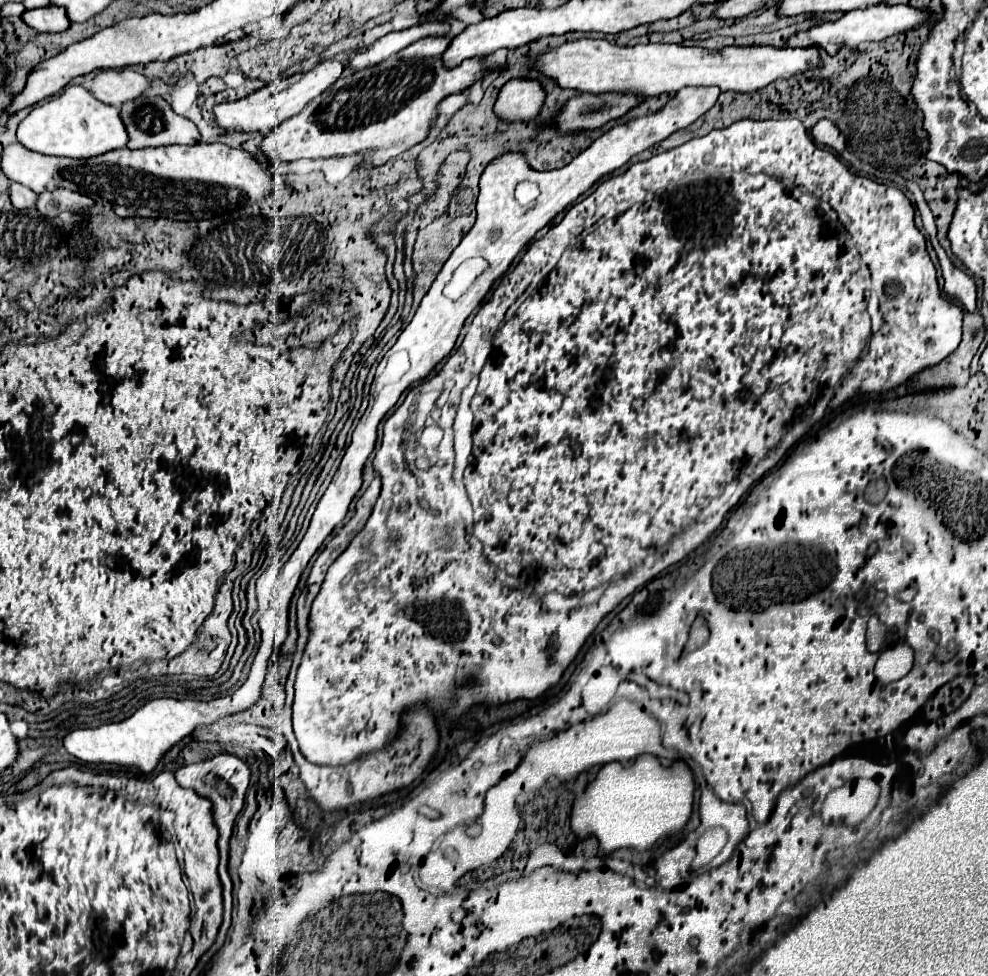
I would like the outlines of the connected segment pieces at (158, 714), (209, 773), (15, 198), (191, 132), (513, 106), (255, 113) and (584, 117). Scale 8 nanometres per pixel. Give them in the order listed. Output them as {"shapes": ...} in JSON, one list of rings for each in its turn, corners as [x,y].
{"shapes":[[[[243,685],[233,693],[233,705],[217,705],[217,701],[195,701],[195,699],[153,699],[137,709],[131,717],[119,723],[103,723],[93,729],[75,729],[65,739],[65,749],[85,763],[115,763],[115,765],[135,765],[145,773],[151,773],[165,753],[177,745],[183,737],[191,735],[197,727],[211,725],[221,717],[241,713],[257,703],[263,695],[261,685]]],[[[221,753],[213,759],[199,761],[199,763],[185,765],[185,767],[177,769],[175,777],[183,787],[195,789],[201,797],[205,797],[213,803],[213,819],[215,819],[215,825],[219,829],[219,839],[229,839],[231,831],[233,831],[235,817],[243,809],[243,803],[245,803],[243,797],[245,797],[245,791],[249,785],[249,767],[245,765],[245,761],[241,761],[235,755]]],[[[11,183],[11,203],[17,207],[17,209],[29,209],[29,207],[35,207],[37,205],[37,199],[39,195],[33,193],[31,189],[19,185],[19,183]]],[[[139,97],[133,101],[127,101],[121,107],[121,119],[127,127],[129,133],[129,149],[143,149],[147,145],[175,145],[175,143],[183,143],[183,145],[193,145],[199,143],[201,133],[197,129],[197,125],[181,115],[177,115],[171,105],[163,99],[163,97]]],[[[511,79],[507,81],[493,105],[493,113],[501,121],[509,123],[529,123],[539,117],[545,105],[547,91],[537,79]]],[[[349,51],[339,53],[335,59],[317,65],[317,69],[313,69],[309,73],[297,73],[297,75],[291,75],[283,81],[273,81],[245,99],[239,99],[233,103],[221,103],[215,107],[215,121],[225,131],[261,131],[261,133],[267,133],[269,129],[277,127],[281,121],[293,117],[309,101],[313,101],[321,91],[325,91],[331,83],[335,83],[339,79],[349,55],[351,55]]],[[[583,93],[569,99],[561,113],[557,115],[557,125],[561,131],[579,131],[579,129],[597,129],[607,121],[623,117],[631,107],[641,101],[637,95],[619,95],[619,93]]]]}

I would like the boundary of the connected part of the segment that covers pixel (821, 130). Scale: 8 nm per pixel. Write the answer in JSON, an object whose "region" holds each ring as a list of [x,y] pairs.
{"region":[[[817,123],[813,129],[811,129],[811,135],[817,143],[821,145],[827,145],[831,147],[833,151],[841,153],[845,149],[845,137],[841,135],[841,131],[835,127],[835,123]]]}

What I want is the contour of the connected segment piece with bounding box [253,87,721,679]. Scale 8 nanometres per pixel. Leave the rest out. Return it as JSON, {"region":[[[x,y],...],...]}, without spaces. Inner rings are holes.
{"region":[[[687,87],[687,89],[681,89],[655,115],[639,117],[639,119],[627,121],[623,125],[615,125],[611,131],[603,133],[585,151],[581,151],[577,155],[577,161],[571,161],[567,167],[559,169],[559,173],[529,169],[529,163],[525,161],[523,151],[505,151],[485,167],[485,171],[481,175],[481,181],[479,181],[481,193],[479,193],[479,199],[477,199],[477,221],[475,221],[473,229],[463,237],[459,247],[445,261],[445,265],[439,271],[437,279],[433,281],[431,289],[423,297],[415,317],[403,329],[397,343],[381,359],[381,363],[377,367],[377,373],[375,373],[375,379],[371,383],[369,407],[365,409],[361,421],[357,423],[357,427],[353,431],[351,445],[345,449],[345,455],[341,459],[341,465],[339,465],[337,473],[333,475],[331,485],[327,487],[327,491],[319,499],[305,537],[301,539],[299,547],[293,551],[293,555],[289,557],[289,561],[283,565],[283,569],[279,573],[279,581],[275,585],[275,591],[281,591],[281,594],[273,598],[268,609],[261,616],[269,619],[271,631],[267,631],[269,635],[265,635],[263,641],[261,641],[261,649],[259,649],[259,655],[255,659],[253,677],[259,679],[259,677],[263,677],[261,671],[263,669],[267,671],[267,663],[269,663],[269,657],[271,657],[273,645],[275,645],[275,631],[277,631],[275,627],[285,627],[287,629],[289,603],[291,603],[295,589],[297,589],[297,583],[299,583],[309,559],[317,553],[317,549],[331,535],[331,531],[337,527],[337,523],[341,523],[347,517],[349,505],[351,505],[353,497],[357,495],[357,491],[363,485],[363,467],[365,467],[371,451],[375,449],[377,425],[395,407],[401,393],[409,385],[423,381],[437,367],[437,363],[451,353],[465,319],[481,305],[481,301],[489,293],[491,285],[509,269],[511,261],[535,237],[535,233],[539,229],[543,229],[557,213],[561,213],[571,203],[575,203],[577,197],[581,197],[585,191],[589,191],[593,187],[595,181],[599,181],[601,177],[605,177],[605,175],[613,173],[615,169],[623,167],[633,155],[653,147],[655,143],[663,141],[671,133],[675,133],[675,131],[691,125],[695,119],[699,119],[705,111],[709,111],[715,105],[719,93],[721,91],[717,87]],[[519,181],[535,181],[541,189],[539,197],[533,203],[529,203],[529,207],[517,205],[517,201],[513,197],[515,185]]]}

